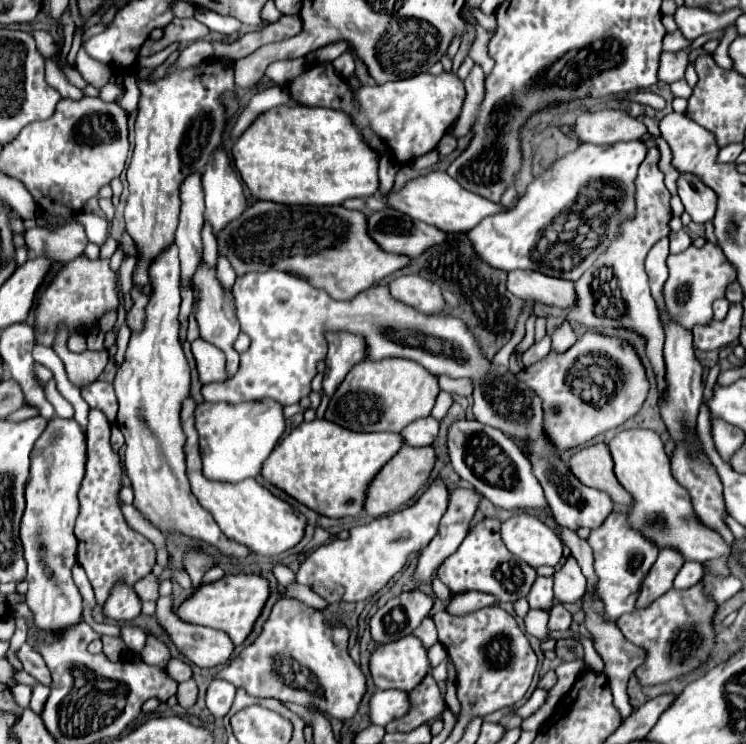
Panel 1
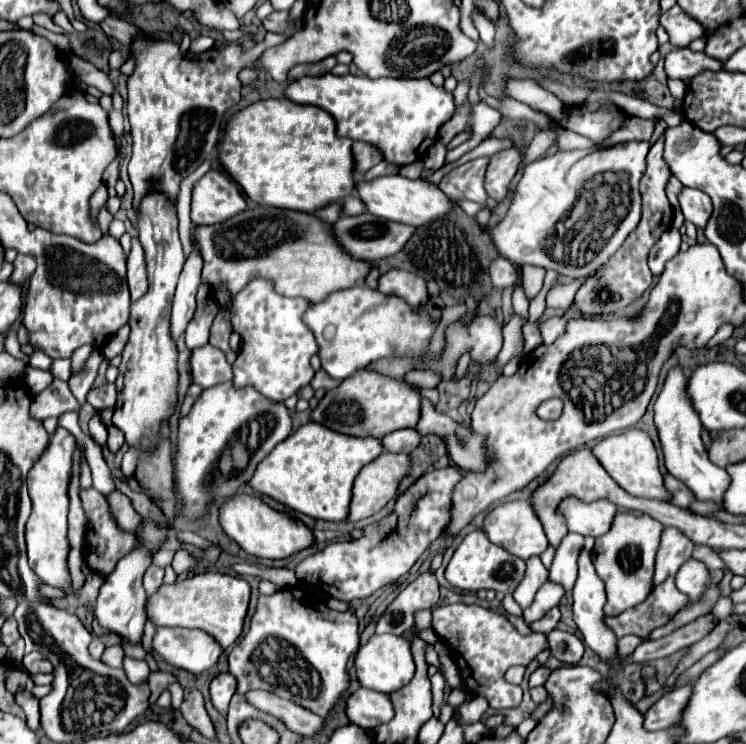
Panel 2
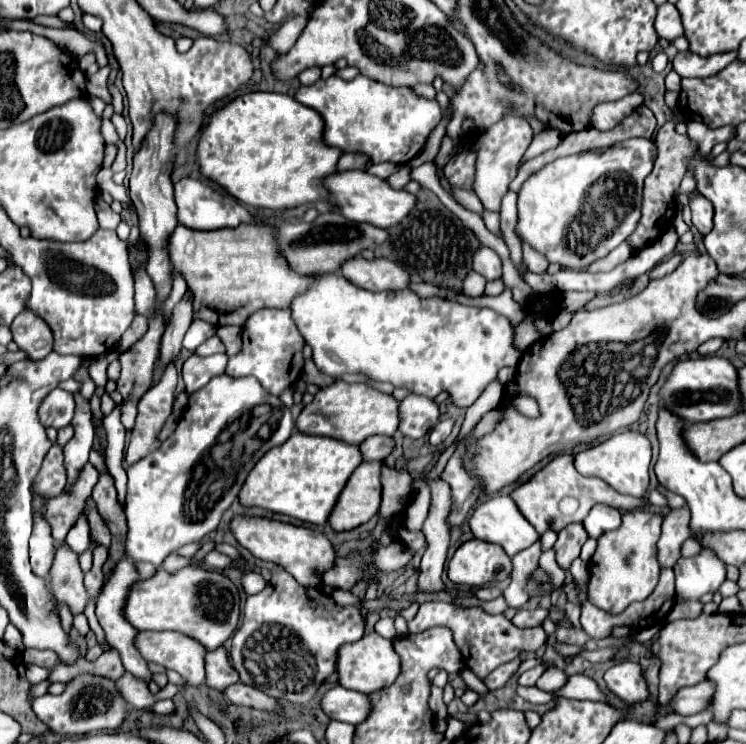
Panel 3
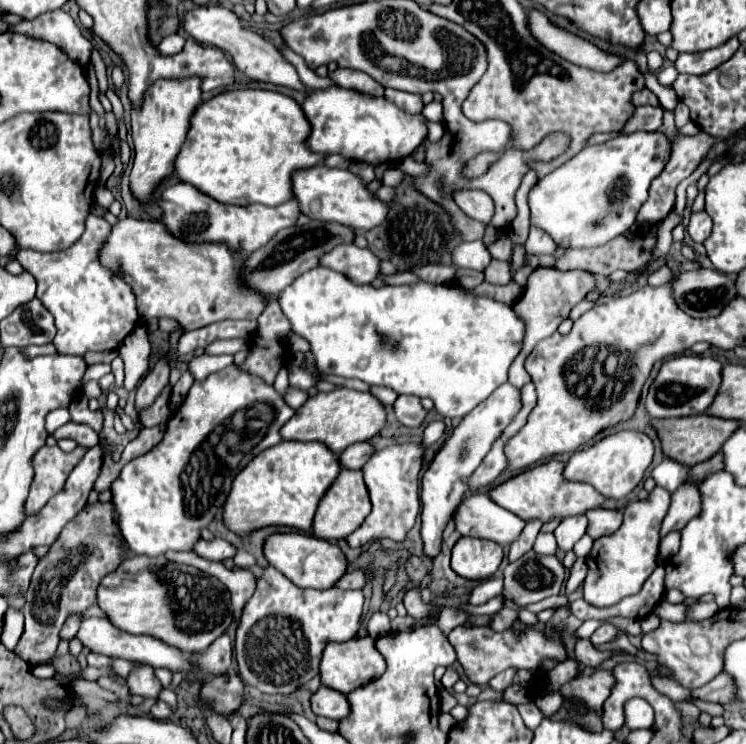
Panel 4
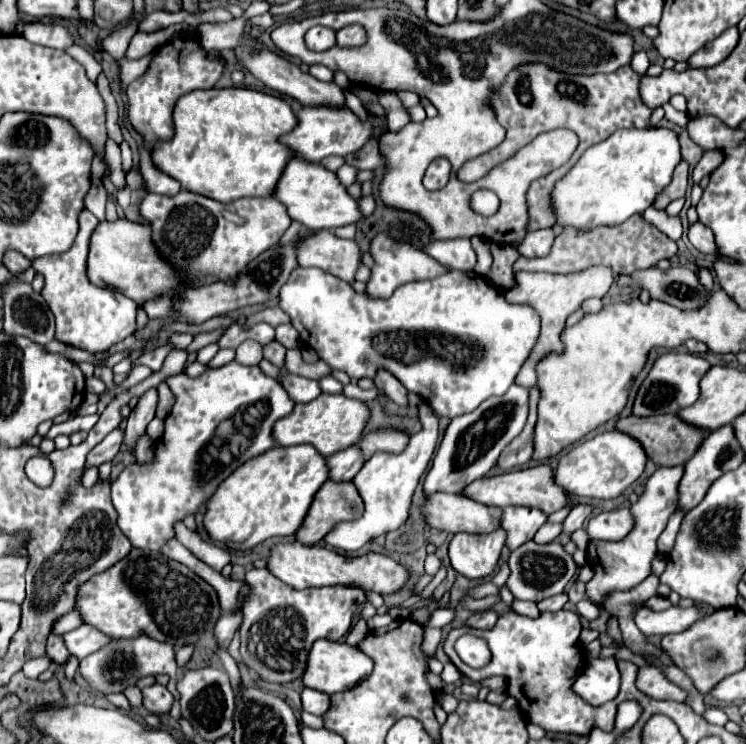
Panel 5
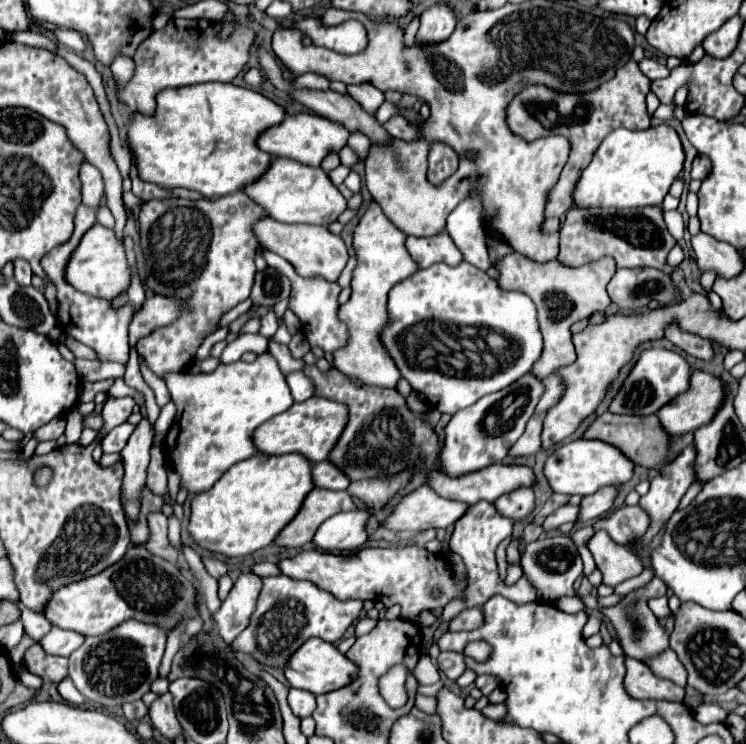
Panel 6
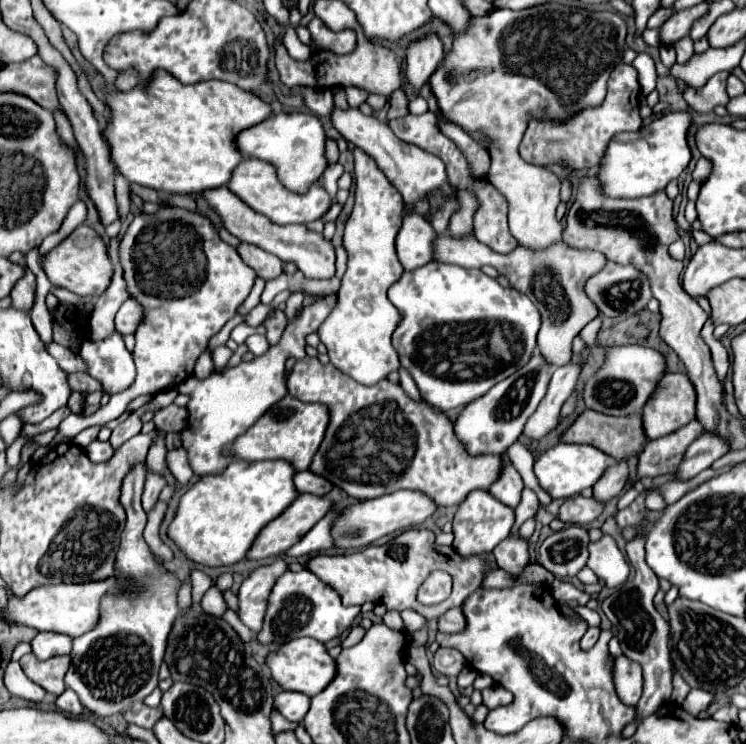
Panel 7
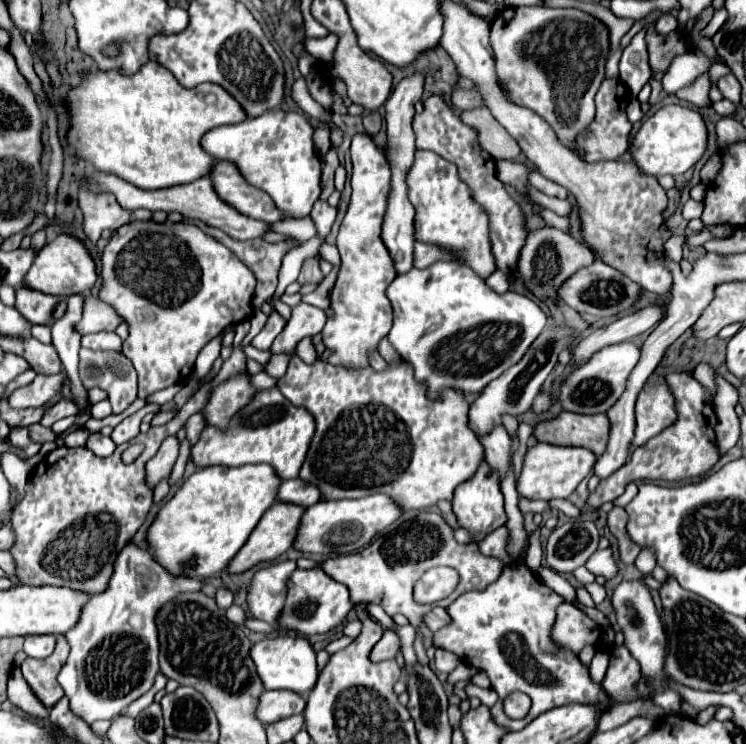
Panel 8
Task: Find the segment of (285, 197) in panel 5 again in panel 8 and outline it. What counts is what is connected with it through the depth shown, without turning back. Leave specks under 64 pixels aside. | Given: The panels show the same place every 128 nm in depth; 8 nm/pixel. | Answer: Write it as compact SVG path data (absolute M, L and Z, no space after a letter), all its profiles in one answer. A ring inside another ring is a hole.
M216 162L210 170L210 180L218 198L240 214L264 222L282 220L282 214L274 208L270 196L266 196L266 192L258 192L258 188L250 188L250 184L238 176L238 168L234 168L234 164Z

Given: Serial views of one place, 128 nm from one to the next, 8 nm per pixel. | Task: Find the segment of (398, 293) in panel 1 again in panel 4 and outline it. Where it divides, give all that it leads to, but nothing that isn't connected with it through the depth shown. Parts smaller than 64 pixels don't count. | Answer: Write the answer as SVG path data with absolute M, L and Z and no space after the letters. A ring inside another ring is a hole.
M340 244L320 256L320 264L332 268L354 284L370 284L380 272L380 260L368 250L356 244Z

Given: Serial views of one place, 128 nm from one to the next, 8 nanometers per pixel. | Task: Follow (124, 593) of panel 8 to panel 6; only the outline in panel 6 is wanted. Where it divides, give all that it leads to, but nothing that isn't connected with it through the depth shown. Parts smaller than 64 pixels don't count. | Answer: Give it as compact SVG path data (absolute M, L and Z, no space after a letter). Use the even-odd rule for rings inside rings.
M144 418L128 444L122 450L124 460L124 480L122 480L122 506L128 520L138 520L140 516L140 494L146 486L146 468L150 462L150 446L152 446L152 426ZM126 620L102 636L88 636L84 644L70 654L68 678L84 694L84 698L88 698L94 704L100 704L102 708L114 708L126 702L140 700L146 692L150 692L150 684L158 678L158 666L164 656L166 636L168 636L166 628L160 628L156 624L146 624L140 620Z

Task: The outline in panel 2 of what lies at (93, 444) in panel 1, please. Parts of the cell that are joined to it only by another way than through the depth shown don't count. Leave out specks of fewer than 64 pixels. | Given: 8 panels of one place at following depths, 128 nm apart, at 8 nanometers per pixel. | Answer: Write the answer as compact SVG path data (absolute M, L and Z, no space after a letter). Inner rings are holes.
M96 414L92 420L90 420L90 434L92 434L92 438L96 440L96 444L100 444L100 446L104 446L106 444L106 436L108 436L108 432L106 432L106 426L100 422L100 416ZM90 488L90 490L80 490L82 494L82 504L84 504L84 512L88 516L88 536L86 536L86 544L84 544L84 556L88 566L94 572L102 572L102 574L110 574L116 566L116 562L126 556L126 552L130 552L130 548L134 546L134 536L120 530L114 522L114 516L108 510L108 502L106 496L100 494L98 490Z

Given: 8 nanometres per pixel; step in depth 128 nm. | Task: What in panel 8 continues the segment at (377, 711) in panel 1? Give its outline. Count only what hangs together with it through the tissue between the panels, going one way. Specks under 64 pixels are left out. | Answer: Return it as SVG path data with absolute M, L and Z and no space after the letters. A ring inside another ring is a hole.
M268 690L268 692L260 694L254 714L264 726L268 726L276 720L288 718L294 714L302 714L304 706L306 706L306 702L302 700L300 694L286 692L286 690Z

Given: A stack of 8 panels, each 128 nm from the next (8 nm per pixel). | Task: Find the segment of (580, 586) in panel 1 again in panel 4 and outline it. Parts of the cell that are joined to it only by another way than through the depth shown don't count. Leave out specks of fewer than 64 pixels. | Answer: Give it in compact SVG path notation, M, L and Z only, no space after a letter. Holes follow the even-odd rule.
M568 516L560 522L560 526L554 530L558 546L568 552L574 548L574 544L586 534L586 516Z

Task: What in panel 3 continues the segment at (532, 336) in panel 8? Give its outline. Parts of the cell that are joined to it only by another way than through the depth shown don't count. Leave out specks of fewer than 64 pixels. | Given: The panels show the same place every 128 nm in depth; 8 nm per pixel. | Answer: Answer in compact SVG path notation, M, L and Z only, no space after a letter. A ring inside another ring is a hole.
M326 272L318 274L304 294L296 294L292 304L292 320L296 322L306 344L312 348L316 366L328 376L364 374L370 380L392 382L396 388L406 388L412 394L436 398L440 392L448 392L456 408L472 406L484 388L496 380L504 366L516 368L520 352L512 348L514 328L510 320L490 308L464 306L456 300L438 296L420 298L412 290L362 290L342 274Z

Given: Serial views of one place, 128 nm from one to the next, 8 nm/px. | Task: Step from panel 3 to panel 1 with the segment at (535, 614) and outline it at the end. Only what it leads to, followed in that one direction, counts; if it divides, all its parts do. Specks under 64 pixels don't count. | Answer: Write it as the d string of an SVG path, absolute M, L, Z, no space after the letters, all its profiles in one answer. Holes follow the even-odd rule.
M558 604L558 606L554 606L550 610L550 622L548 622L550 630L566 632L570 628L570 622L572 622L572 616L570 616L570 612L562 604Z

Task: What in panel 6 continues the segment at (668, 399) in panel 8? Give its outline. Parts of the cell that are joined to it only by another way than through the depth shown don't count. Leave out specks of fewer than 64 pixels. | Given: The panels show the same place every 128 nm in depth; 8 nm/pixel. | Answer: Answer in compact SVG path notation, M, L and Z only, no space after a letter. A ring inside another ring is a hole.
M694 370L690 374L690 388L670 400L670 404L662 406L656 416L670 436L694 432L702 424L708 424L722 402L722 396L724 382L718 376Z

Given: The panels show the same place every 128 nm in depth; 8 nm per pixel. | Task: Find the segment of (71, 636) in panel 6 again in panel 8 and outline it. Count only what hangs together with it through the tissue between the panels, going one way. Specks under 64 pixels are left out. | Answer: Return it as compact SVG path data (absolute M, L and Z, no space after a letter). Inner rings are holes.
M46 634L46 636L26 636L26 640L24 640L24 652L32 658L50 656L52 650L54 650L54 636L50 636L50 634Z

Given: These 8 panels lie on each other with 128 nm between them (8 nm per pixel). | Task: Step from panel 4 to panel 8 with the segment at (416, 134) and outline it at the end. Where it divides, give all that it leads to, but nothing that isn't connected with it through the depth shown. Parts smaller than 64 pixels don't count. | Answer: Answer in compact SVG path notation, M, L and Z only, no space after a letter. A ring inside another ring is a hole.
M270 110L258 118L246 118L238 124L208 130L200 140L200 146L214 160L228 160L236 164L244 180L266 192L284 218L304 218L310 214L322 190L322 162L314 148L312 134L314 128L302 114Z

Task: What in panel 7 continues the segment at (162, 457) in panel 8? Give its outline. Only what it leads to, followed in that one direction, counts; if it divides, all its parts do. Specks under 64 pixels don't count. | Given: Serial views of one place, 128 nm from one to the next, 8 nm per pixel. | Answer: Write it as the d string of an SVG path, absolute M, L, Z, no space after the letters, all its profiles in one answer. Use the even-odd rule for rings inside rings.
M146 468L146 480L144 480L144 492L142 492L142 508L146 508L146 512L150 512L150 508L156 504L164 486L166 486L166 478Z

